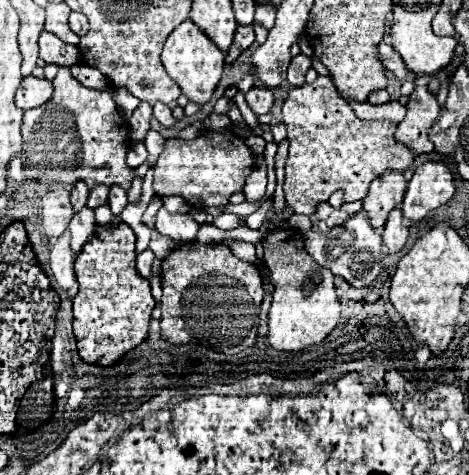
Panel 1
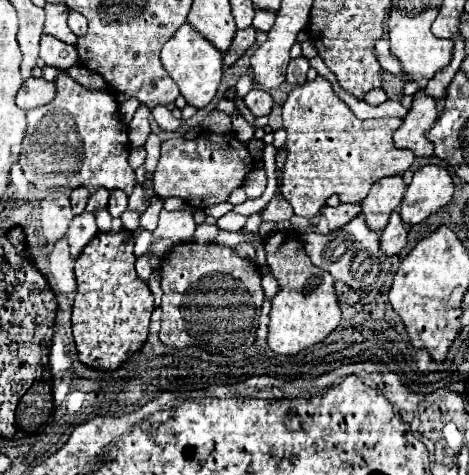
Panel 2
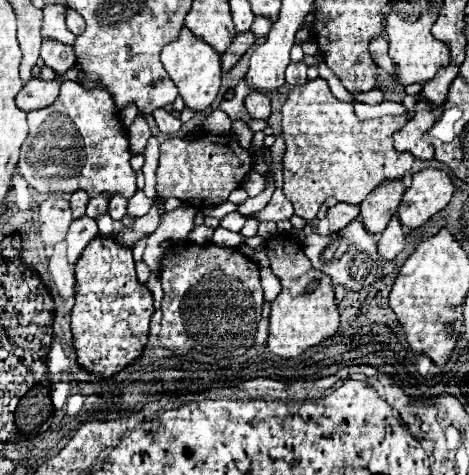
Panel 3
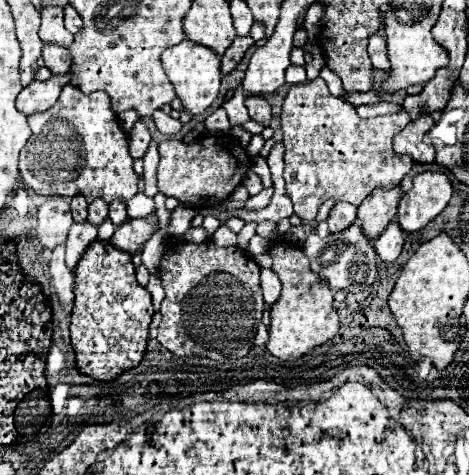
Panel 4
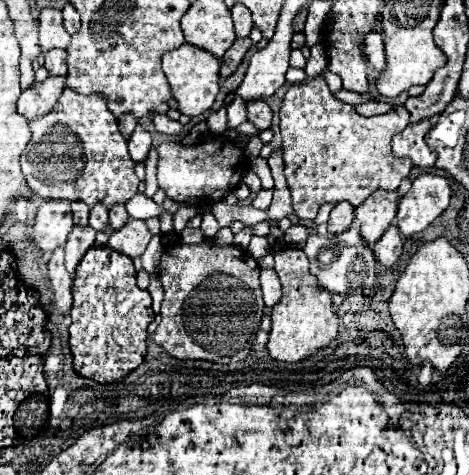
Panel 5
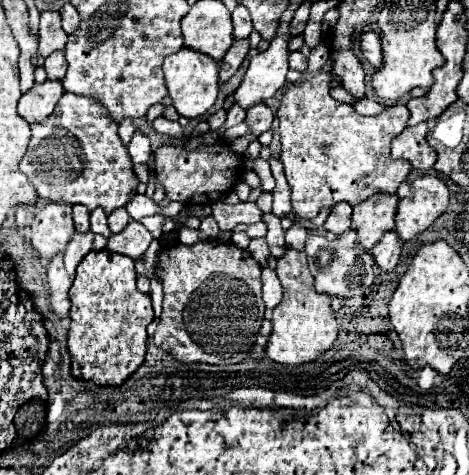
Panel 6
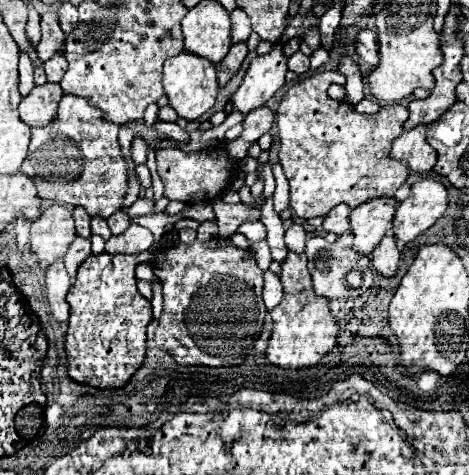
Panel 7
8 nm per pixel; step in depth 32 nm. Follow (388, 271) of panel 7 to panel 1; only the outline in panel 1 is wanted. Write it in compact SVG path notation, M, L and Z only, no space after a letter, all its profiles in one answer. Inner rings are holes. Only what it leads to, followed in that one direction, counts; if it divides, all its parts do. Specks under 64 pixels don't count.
M396 206L390 216L388 216L388 222L384 226L384 232L382 232L382 242L384 246L388 248L388 252L398 252L404 244L406 244L406 238L408 238L408 224L402 216L402 210L400 206Z

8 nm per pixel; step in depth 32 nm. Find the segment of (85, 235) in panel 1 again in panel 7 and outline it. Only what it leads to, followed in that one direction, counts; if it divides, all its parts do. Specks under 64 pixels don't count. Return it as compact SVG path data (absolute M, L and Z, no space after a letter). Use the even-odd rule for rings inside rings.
M76 236L74 242L70 244L70 248L64 256L64 264L66 264L66 270L68 270L70 278L76 276L76 268L90 256L90 240L92 240L92 236L88 236L88 238Z

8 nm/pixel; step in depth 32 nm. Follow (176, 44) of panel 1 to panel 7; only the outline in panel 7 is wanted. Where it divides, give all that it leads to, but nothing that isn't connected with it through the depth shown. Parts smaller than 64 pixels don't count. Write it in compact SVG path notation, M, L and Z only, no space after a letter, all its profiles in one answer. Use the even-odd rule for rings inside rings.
M182 50L180 54L168 58L164 62L164 80L162 82L164 82L166 96L170 100L170 106L178 112L180 118L198 120L216 102L216 94L218 94L218 70L216 70L216 66L208 58L202 58L198 54Z

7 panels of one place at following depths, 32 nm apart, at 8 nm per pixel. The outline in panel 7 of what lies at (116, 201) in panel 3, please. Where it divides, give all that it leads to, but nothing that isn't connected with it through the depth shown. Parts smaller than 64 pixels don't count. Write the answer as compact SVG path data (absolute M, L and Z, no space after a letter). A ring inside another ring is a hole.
M116 210L116 212L108 218L108 226L110 226L112 234L122 234L122 232L128 228L130 222L132 222L132 218L130 218L124 210Z

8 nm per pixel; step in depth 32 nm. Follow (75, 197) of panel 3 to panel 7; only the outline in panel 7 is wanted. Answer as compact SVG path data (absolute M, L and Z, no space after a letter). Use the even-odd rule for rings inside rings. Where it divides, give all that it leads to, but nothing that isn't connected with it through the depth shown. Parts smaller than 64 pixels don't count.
M74 208L74 222L76 222L76 232L80 236L90 236L90 216L86 208Z

